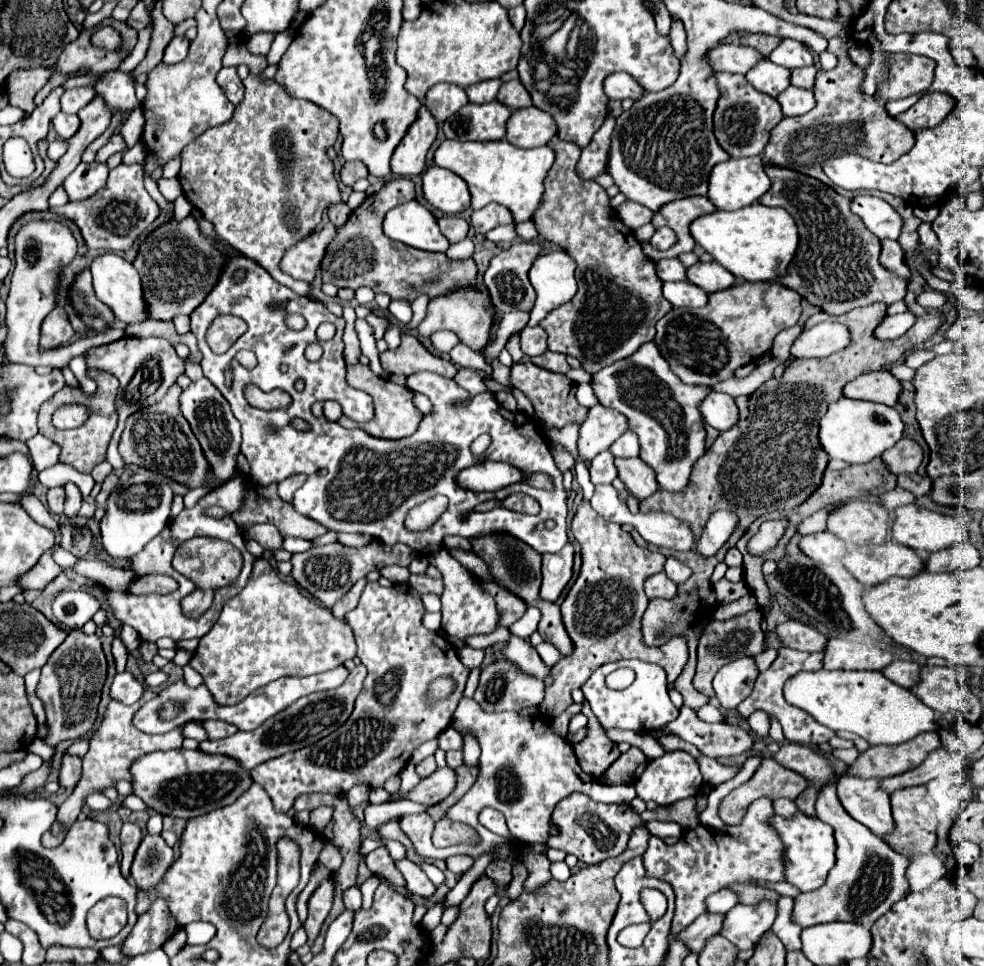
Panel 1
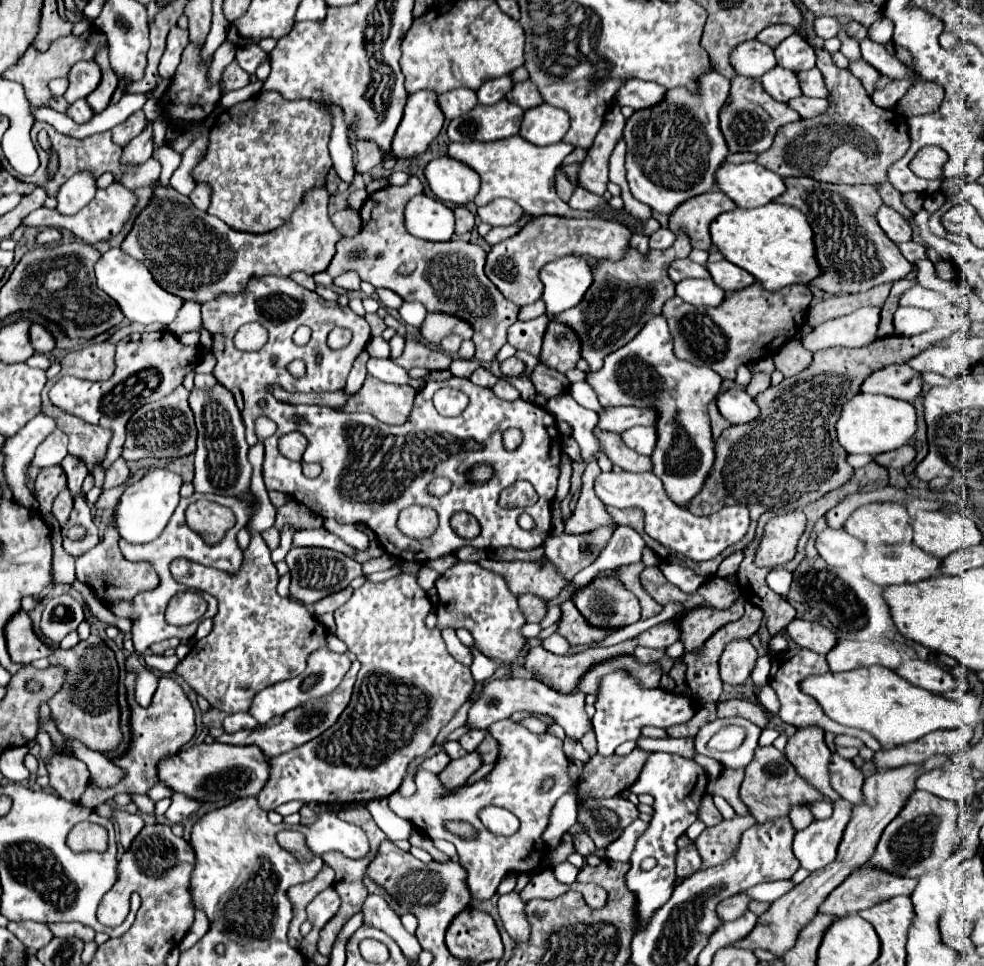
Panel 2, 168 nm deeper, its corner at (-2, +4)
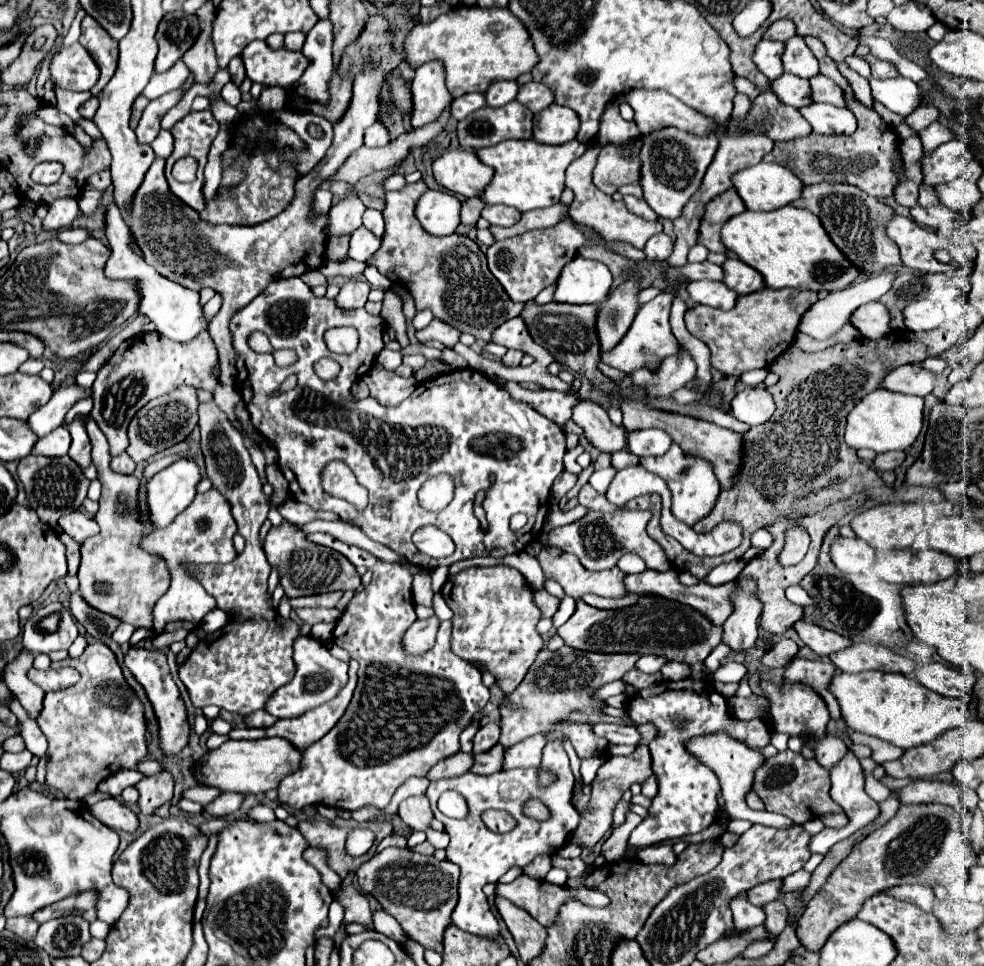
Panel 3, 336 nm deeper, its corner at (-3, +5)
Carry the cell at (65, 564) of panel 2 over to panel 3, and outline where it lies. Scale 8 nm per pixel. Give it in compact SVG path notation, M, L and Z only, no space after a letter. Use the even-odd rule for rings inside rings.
M59 534L61 542L65 544L65 556L67 556L67 564L69 564L69 576L77 574L79 568L79 544L69 536L69 534Z

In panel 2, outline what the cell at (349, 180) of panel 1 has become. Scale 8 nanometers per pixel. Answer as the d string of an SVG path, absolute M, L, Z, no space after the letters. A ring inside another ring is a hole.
M360 139L356 143L356 151L358 151L358 165L356 165L358 173L370 171L374 165L378 165L382 161L382 151L374 141Z

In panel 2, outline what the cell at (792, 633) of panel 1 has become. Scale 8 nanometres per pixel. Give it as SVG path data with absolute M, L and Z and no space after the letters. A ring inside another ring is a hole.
M794 619L788 623L786 631L800 647L806 647L806 649L822 653L822 655L826 655L836 645L836 635L820 623Z

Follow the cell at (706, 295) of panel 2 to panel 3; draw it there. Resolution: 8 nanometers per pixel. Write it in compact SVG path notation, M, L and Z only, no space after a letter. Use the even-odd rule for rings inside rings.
M711 280L691 282L687 286L687 292L695 304L707 304L721 310L731 310L737 300L737 294L729 290L723 282L711 282Z

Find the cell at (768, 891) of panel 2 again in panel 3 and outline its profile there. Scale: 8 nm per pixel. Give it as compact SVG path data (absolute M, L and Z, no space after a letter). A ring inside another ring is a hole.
M799 870L799 872L791 874L791 876L787 876L787 878L783 880L783 884L781 884L781 896L805 888L805 886L809 884L809 880L811 880L811 874L805 872L805 870Z

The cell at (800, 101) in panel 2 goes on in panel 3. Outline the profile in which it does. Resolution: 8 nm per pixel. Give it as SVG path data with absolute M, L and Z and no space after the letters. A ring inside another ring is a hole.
M811 102L809 106L803 106L799 112L817 134L851 134L857 128L853 112L849 112L845 106L835 108L833 104Z

